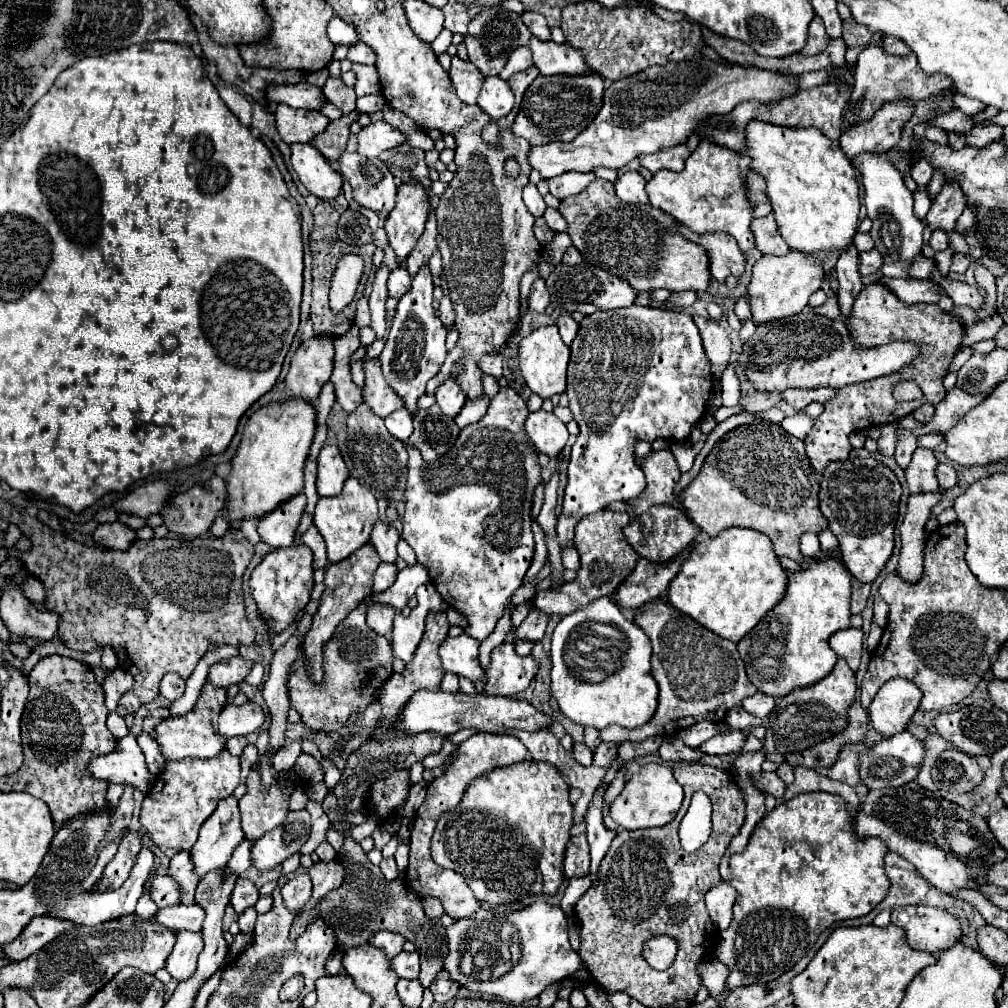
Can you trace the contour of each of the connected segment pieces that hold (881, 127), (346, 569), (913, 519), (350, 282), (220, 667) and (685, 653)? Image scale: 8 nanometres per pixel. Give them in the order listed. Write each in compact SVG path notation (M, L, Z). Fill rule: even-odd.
M890 101L870 121L848 125L842 131L840 147L848 159L860 153L886 153L898 145L904 123L914 113L914 105L908 101Z
M370 545L360 547L352 557L344 559L342 563L334 563L326 567L326 577L324 577L324 593L320 597L318 611L312 617L312 625L306 633L304 639L304 653L308 657L308 675L312 681L322 681L322 645L332 637L336 625L352 611L358 607L358 603L372 593L372 573L380 565L380 557Z
M938 487L936 493L914 493L908 499L908 511L904 523L900 525L902 551L898 563L898 575L904 581L916 583L922 577L922 549L924 549L924 525L930 519L932 507L942 499L944 489Z
M344 255L330 287L330 309L340 313L354 297L364 271L364 261L360 255Z
M240 655L218 661L210 667L208 671L208 683L212 683L214 687L230 687L230 685L238 685L244 681L244 677L250 671L250 661L242 659Z
M656 599L642 605L636 609L634 623L642 627L652 641L652 675L660 687L658 709L648 723L636 729L612 725L604 729L604 733L600 731L602 741L642 741L656 735L674 735L698 721L720 723L732 707L738 707L744 697L756 693L754 685L746 677L744 661L740 659L736 645L680 613L668 601Z

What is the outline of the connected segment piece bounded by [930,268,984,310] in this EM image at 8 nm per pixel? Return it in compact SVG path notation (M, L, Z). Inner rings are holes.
M938 268L933 271L930 279L936 281L936 283L940 283L944 287L944 290L955 305L968 306L976 310L984 305L984 297L976 287L943 277Z

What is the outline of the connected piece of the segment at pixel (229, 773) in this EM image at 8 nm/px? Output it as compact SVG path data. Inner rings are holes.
M226 747L212 759L166 761L164 771L156 777L152 789L142 801L140 831L144 833L144 839L160 849L190 851L196 843L200 825L212 815L218 801L232 795L238 785L240 759L230 755Z

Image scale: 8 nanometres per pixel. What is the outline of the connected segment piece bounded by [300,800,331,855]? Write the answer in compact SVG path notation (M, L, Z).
M309 800L306 809L310 813L311 829L309 838L302 847L302 851L300 851L302 855L310 855L314 849L326 840L326 833L331 823L320 802Z

